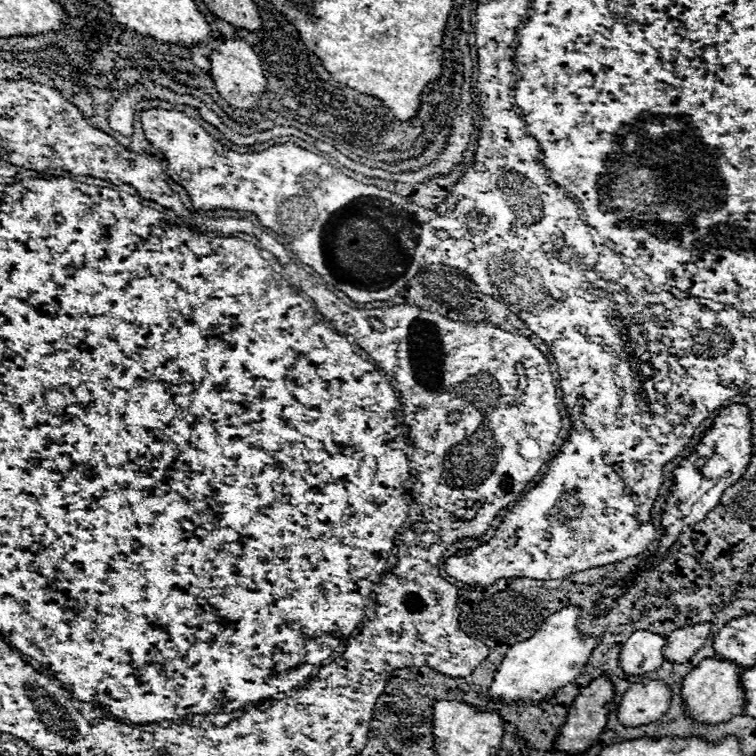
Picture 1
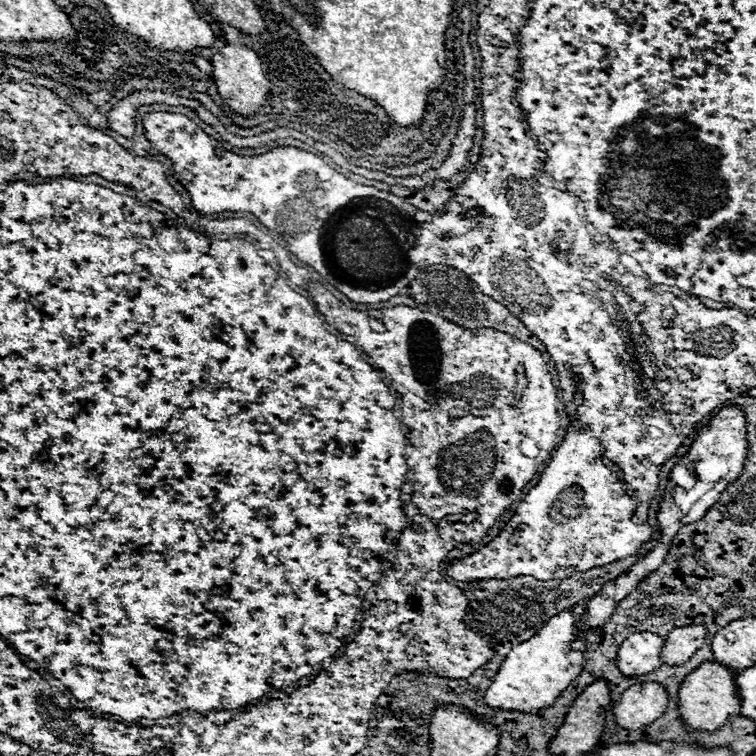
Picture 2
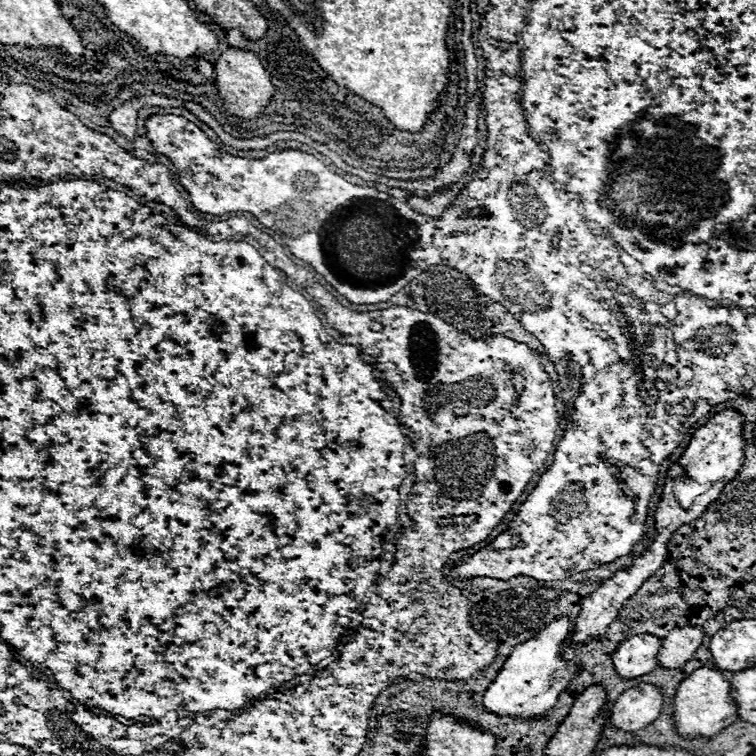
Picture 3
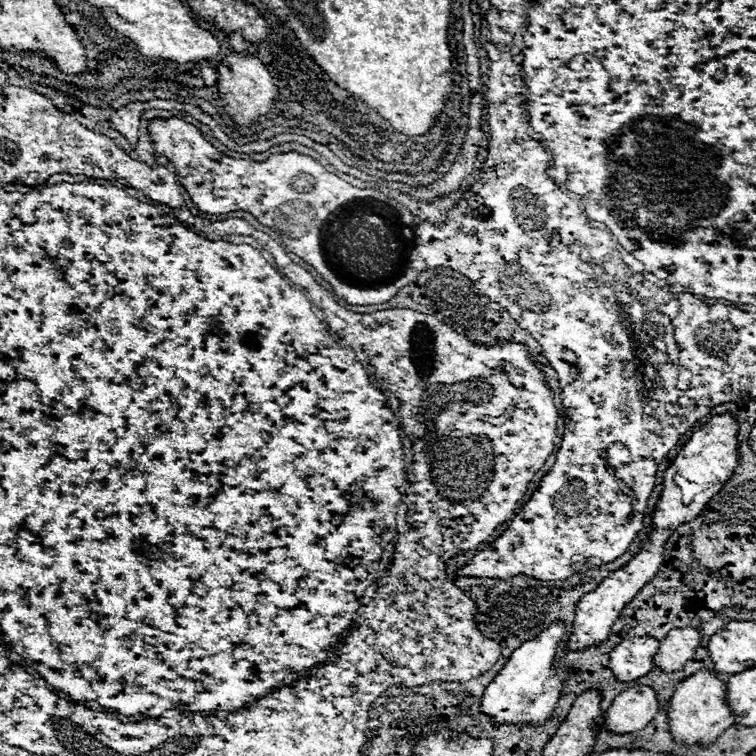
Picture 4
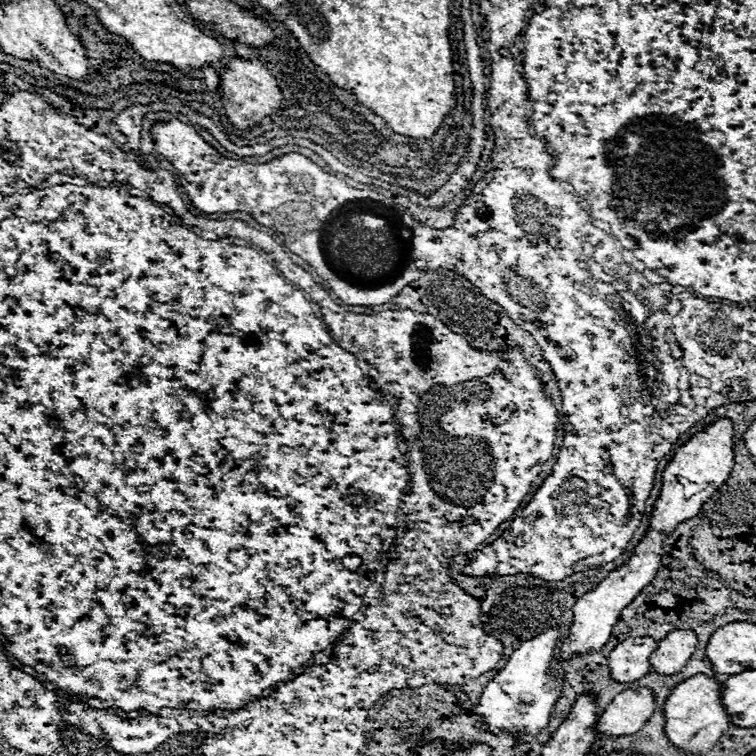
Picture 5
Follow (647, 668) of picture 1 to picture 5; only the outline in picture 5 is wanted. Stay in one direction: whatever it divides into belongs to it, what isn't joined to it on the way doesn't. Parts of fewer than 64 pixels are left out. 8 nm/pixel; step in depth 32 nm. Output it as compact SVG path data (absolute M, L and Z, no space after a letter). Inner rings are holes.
M628 638L620 642L610 654L608 654L608 666L612 672L612 678L618 682L634 682L642 676L646 676L650 668L650 656L656 650L658 642L654 638Z

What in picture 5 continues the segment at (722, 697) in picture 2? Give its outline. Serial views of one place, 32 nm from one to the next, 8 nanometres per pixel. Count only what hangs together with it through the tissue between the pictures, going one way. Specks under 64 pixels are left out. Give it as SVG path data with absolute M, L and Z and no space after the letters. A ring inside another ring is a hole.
M696 674L672 690L664 704L666 714L666 734L670 742L682 748L688 754L708 752L722 736L726 728L730 728L730 714L722 704L722 682L716 678L708 678L706 674Z

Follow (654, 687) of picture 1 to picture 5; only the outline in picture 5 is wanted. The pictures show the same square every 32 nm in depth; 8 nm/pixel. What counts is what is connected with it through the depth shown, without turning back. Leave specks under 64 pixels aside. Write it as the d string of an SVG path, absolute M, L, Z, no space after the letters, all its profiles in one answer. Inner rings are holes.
M648 688L620 692L600 714L598 734L626 736L638 732L654 714L656 702Z

